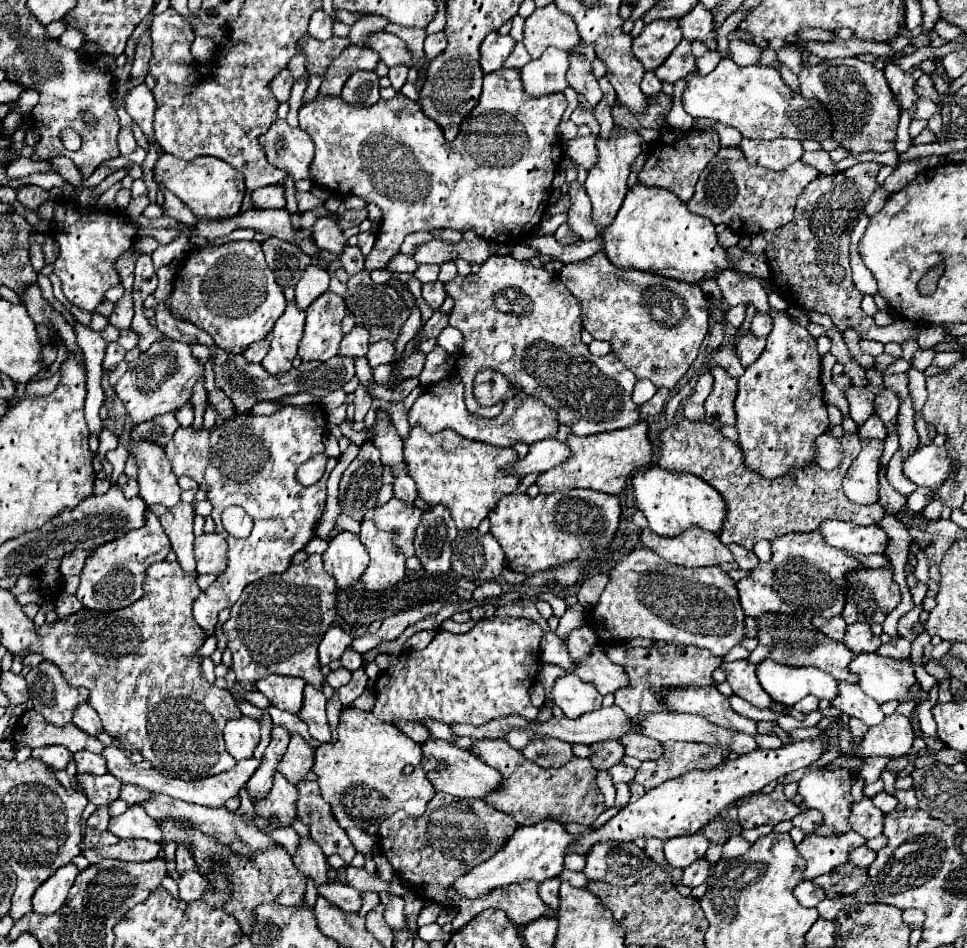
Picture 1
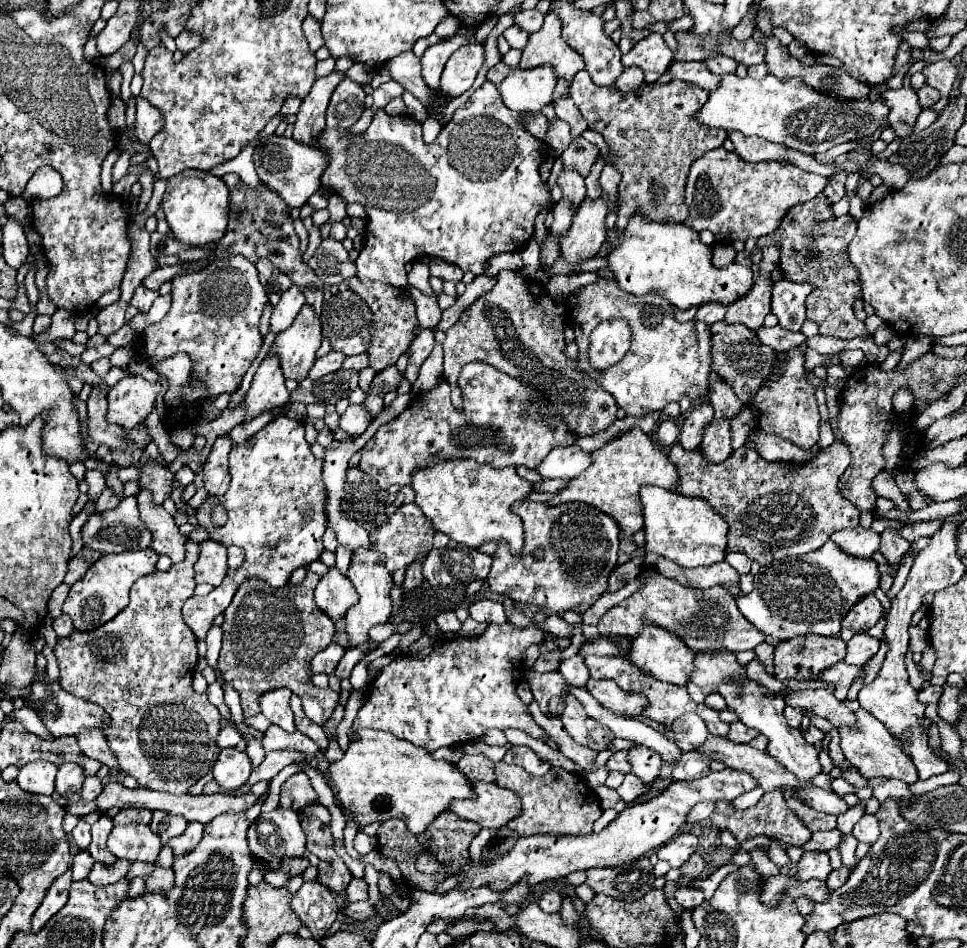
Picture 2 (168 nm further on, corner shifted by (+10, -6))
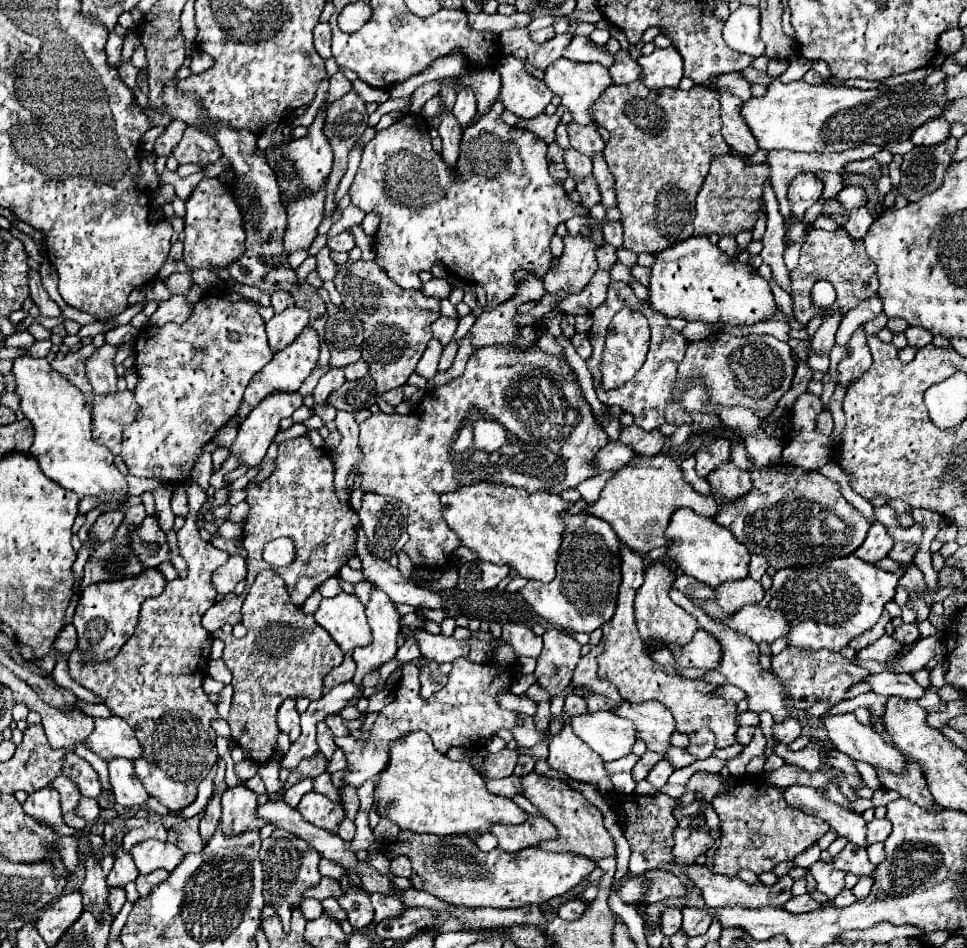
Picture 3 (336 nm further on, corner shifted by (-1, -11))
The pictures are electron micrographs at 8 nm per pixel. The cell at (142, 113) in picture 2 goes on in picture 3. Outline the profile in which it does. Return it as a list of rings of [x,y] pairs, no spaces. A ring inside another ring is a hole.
[[[171,120],[169,124],[167,124],[167,128],[165,128],[165,132],[157,138],[157,142],[155,142],[155,154],[157,156],[169,156],[171,154],[171,150],[173,150],[173,146],[181,140],[181,136],[183,136],[183,130],[187,128],[187,124],[185,122],[179,122],[179,120]]]

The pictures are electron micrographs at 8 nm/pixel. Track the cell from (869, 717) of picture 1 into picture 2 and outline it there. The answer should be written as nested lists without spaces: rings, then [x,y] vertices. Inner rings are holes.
[[[860,709],[856,713],[858,717],[858,729],[840,729],[840,747],[844,757],[858,769],[858,773],[868,781],[874,777],[886,777],[886,779],[900,779],[906,783],[914,783],[918,781],[918,773],[916,767],[912,763],[910,757],[906,757],[900,749],[896,739],[888,733],[888,729],[876,721],[876,717],[872,717],[868,711]]]

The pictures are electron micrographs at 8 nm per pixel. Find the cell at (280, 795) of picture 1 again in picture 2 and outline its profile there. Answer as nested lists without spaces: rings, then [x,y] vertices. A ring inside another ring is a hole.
[[[282,807],[270,813],[262,813],[262,817],[258,817],[248,829],[248,845],[262,869],[272,869],[272,871],[280,869],[280,863],[288,857],[302,859],[306,853],[306,835],[300,827],[298,813],[294,809],[282,809]]]

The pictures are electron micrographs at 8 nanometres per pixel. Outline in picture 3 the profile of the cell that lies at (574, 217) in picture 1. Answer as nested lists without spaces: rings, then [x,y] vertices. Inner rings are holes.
[[[569,148],[565,152],[565,164],[567,164],[567,172],[573,180],[581,180],[581,178],[591,176],[591,158],[587,158],[585,154],[579,154],[573,148]]]

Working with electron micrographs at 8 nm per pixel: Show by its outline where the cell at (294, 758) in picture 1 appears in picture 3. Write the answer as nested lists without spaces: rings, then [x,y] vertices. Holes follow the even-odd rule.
[[[307,792],[297,810],[301,812],[301,816],[311,822],[313,826],[319,826],[319,828],[325,828],[329,832],[337,832],[337,826],[341,822],[341,818],[345,816],[341,804],[333,804],[327,796],[319,794],[319,792]]]

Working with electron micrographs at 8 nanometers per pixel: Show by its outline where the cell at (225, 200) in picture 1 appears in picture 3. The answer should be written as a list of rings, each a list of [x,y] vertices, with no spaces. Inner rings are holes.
[[[217,178],[201,180],[193,194],[185,202],[185,250],[183,258],[189,268],[225,268],[231,264],[239,254],[243,254],[245,244],[245,230],[241,210],[233,198],[233,192],[223,186]]]

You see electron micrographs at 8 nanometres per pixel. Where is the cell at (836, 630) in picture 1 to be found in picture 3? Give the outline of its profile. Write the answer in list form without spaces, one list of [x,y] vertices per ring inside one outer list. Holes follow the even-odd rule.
[[[787,646],[777,656],[771,656],[771,672],[783,682],[789,698],[793,698],[793,706],[803,710],[809,710],[809,706],[815,700],[829,700],[831,704],[845,700],[847,688],[855,682],[861,682],[869,674],[869,670],[853,664],[853,660],[843,658],[839,652],[833,650],[803,652],[791,646]]]

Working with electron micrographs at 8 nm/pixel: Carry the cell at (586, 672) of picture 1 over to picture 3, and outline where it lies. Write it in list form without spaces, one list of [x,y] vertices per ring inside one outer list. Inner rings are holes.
[[[621,700],[611,712],[631,720],[635,724],[637,738],[643,740],[649,750],[665,754],[665,750],[669,746],[669,736],[671,736],[671,732],[675,732],[675,722],[673,722],[671,712],[667,710],[667,706],[663,706],[657,700],[653,700],[653,702],[647,700],[647,702],[639,702],[639,704]]]

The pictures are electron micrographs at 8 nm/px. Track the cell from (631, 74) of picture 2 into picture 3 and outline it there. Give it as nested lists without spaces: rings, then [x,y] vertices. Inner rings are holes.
[[[619,50],[615,54],[615,66],[609,70],[615,84],[631,84],[641,78],[641,68],[635,60],[631,60],[627,50]]]

